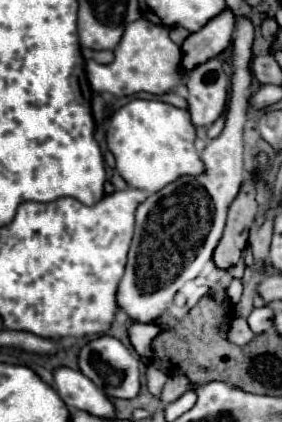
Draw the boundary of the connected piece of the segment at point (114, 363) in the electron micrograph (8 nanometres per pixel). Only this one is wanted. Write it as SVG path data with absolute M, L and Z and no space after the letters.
M100 337L96 341L90 341L80 351L80 371L108 397L118 399L132 399L140 391L140 361L138 357L126 349L118 339L114 337Z

